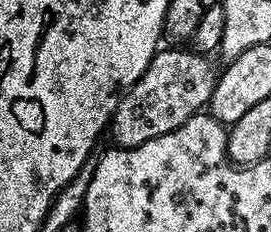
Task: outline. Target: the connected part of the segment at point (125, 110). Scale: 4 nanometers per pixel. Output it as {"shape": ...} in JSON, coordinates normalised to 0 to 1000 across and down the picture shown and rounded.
{"shape":[[[601,203],[535,289],[535,323],[506,341],[483,379],[439,422],[439,457],[410,500],[402,591],[446,642],[487,642],[579,582],[609,582],[720,487],[745,487],[779,448],[801,293],[775,241],[708,220],[690,203]]]}

